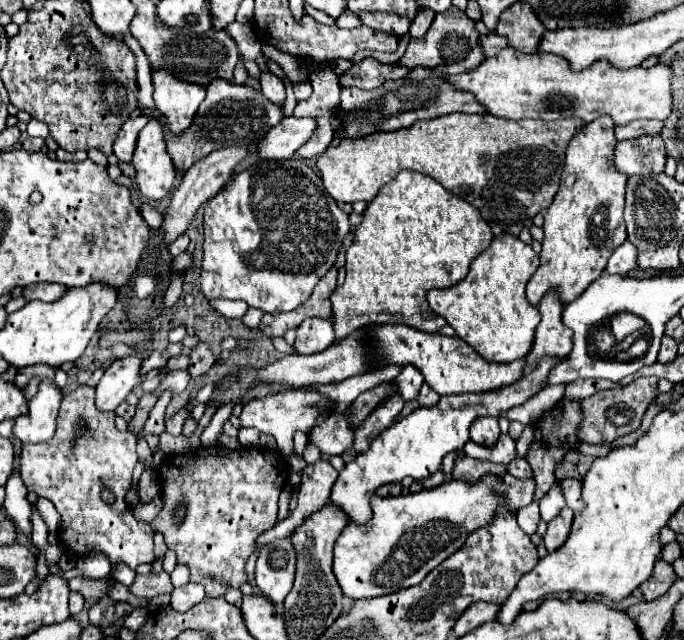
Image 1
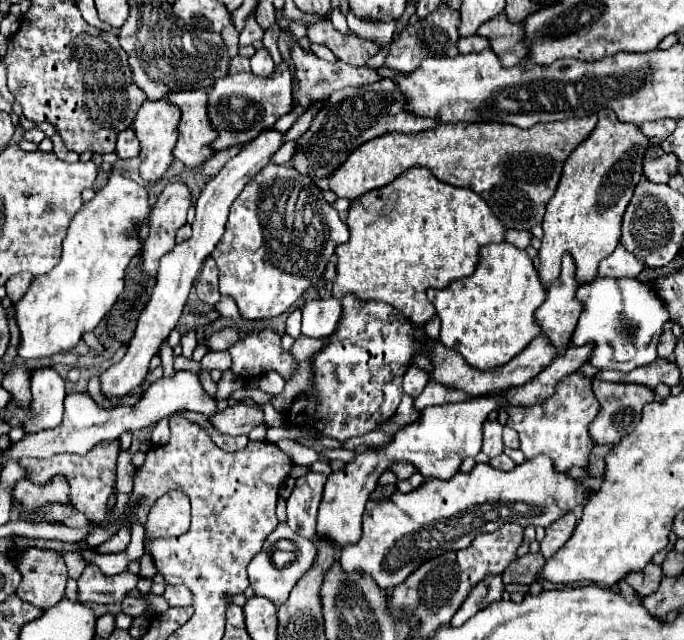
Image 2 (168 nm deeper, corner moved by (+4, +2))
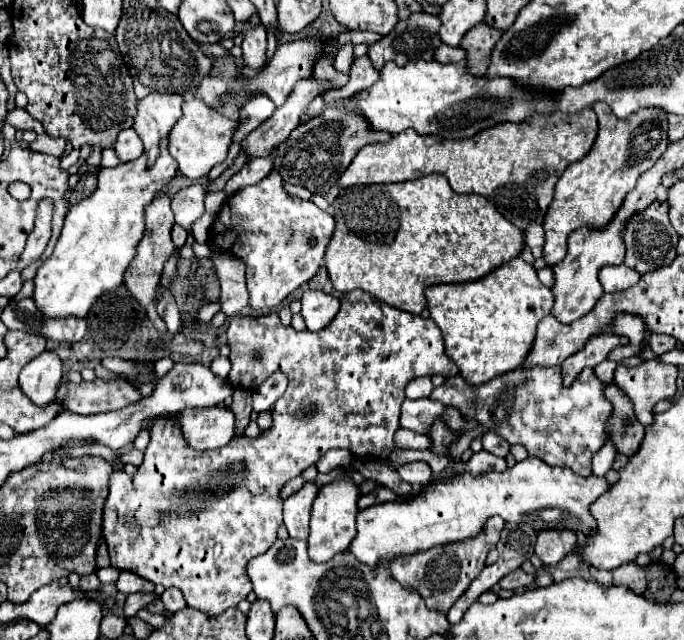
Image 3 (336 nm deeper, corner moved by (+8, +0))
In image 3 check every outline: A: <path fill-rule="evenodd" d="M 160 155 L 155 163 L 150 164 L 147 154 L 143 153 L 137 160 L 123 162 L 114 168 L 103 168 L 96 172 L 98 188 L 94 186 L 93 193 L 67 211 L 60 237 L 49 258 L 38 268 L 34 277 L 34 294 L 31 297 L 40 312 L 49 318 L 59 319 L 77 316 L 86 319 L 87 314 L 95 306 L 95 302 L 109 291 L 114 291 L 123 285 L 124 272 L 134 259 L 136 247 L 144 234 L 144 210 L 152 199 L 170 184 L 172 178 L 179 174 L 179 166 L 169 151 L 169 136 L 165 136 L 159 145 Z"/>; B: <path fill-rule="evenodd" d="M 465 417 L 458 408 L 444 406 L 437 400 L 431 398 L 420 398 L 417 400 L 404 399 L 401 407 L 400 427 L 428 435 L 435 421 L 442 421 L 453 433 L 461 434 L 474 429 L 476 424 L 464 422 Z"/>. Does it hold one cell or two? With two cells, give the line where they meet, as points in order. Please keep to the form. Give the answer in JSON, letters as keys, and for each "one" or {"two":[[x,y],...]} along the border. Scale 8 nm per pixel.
{"A":"one","B":"one"}

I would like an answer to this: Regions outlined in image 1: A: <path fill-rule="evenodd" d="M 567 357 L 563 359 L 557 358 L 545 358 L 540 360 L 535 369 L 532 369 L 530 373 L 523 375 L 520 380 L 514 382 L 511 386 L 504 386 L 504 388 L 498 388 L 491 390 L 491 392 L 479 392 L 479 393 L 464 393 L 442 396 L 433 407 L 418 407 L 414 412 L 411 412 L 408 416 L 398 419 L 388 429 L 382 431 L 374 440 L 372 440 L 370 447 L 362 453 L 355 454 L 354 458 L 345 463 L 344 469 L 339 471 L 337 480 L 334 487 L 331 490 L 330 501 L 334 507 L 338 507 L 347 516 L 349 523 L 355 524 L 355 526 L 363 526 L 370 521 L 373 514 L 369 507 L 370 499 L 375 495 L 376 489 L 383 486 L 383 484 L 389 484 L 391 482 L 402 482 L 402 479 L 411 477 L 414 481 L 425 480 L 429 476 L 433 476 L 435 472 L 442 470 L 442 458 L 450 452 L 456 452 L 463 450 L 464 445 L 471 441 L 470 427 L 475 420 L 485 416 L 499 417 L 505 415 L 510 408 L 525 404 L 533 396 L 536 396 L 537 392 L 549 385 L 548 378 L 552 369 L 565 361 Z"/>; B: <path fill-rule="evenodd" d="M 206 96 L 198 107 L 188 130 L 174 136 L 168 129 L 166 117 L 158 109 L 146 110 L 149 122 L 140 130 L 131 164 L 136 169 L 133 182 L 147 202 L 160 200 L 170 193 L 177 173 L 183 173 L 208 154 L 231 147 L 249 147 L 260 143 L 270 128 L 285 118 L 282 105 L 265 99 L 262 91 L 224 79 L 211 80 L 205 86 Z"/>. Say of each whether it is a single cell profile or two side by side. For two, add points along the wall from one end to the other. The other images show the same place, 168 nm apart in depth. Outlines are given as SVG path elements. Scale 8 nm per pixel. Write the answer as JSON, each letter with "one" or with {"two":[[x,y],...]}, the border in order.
{"A":"one","B":{"two":[[149,119],[155,118],[161,123],[168,154],[178,172]]}}

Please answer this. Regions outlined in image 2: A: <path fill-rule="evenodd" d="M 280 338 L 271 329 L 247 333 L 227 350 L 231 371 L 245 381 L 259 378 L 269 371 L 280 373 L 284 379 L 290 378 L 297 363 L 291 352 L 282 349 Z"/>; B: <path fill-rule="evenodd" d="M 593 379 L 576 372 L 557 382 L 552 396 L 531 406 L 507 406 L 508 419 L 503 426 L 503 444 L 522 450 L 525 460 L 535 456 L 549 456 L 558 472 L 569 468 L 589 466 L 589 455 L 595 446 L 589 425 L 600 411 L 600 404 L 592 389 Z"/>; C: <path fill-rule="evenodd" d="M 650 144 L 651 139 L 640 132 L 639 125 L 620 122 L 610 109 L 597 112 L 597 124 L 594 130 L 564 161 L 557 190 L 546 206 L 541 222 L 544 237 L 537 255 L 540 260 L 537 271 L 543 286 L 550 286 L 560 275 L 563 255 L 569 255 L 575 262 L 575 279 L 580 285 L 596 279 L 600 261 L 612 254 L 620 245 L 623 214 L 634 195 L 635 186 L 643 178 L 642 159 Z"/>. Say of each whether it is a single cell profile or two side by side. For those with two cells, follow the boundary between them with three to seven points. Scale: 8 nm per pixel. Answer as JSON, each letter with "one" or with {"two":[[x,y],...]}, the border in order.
{"A":"one","B":{"two":[[505,423],[517,433],[519,448]]},"C":"one"}

